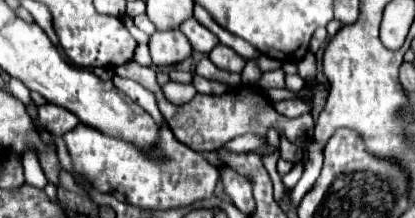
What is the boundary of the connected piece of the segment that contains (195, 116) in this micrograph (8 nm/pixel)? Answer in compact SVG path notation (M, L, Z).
M135 61L115 67L115 74L122 78L129 78L139 82L143 87L151 90L155 94L159 110L163 114L163 118L167 120L171 132L175 134L175 138L179 142L183 142L185 146L189 146L195 152L213 152L217 148L221 148L225 142L233 140L239 134L245 132L255 132L255 134L267 134L267 130L273 128L283 128L285 130L285 138L297 146L307 146L311 142L313 136L313 118L311 114L303 114L299 118L285 118L281 114L277 114L273 110L273 106L269 104L269 100L265 100L265 96L261 92L257 92L251 86L243 86L241 88L233 88L231 94L223 94L223 96L207 96L207 94L197 94L191 102L187 102L185 106L175 106L171 102L167 102L163 98L161 86L157 82L156 71L151 67L143 67Z

